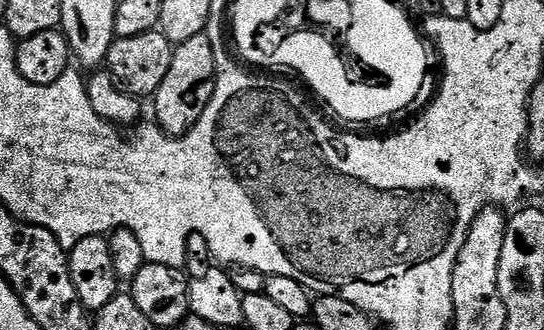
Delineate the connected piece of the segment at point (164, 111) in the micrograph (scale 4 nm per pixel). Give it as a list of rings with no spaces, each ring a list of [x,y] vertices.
[[[205,33],[198,37],[190,37],[190,41],[175,44],[170,73],[166,73],[162,85],[158,85],[154,96],[156,102],[155,122],[167,135],[179,137],[186,134],[206,113],[206,105],[214,97],[216,88],[216,57],[217,48],[212,48],[211,34]]]

